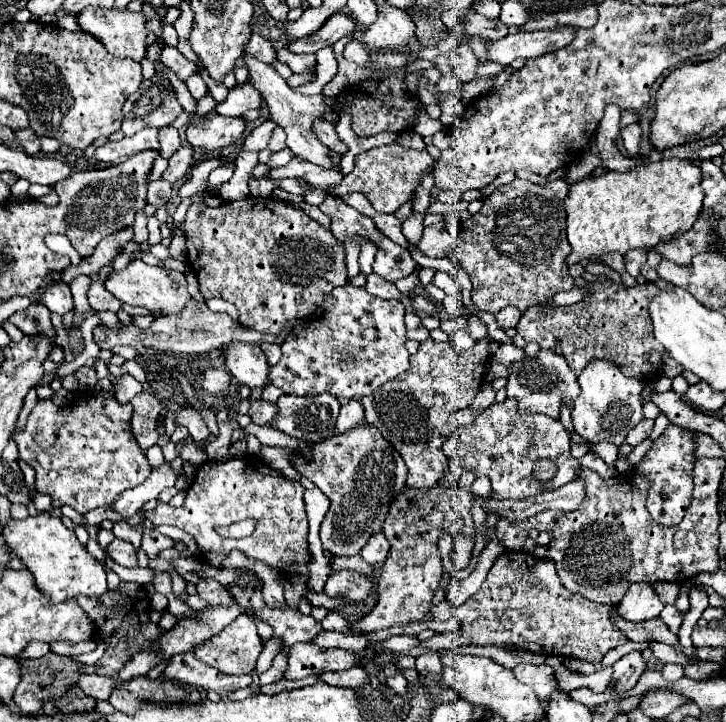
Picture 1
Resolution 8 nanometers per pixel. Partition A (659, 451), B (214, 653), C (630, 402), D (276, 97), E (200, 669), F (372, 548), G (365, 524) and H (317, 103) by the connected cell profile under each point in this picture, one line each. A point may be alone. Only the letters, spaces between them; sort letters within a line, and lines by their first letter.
A
B
C
D H
E
F
G

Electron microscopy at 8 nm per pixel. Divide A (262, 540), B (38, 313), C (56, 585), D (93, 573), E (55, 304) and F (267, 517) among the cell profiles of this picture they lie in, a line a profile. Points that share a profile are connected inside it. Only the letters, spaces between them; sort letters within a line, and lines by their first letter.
A F
B
C D
E

